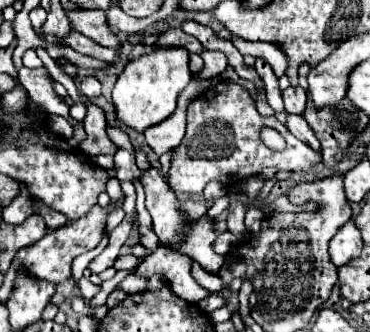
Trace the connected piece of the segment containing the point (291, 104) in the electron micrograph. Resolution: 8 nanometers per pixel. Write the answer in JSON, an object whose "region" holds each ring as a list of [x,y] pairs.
{"region":[[[289,87],[281,93],[283,103],[285,103],[285,111],[287,113],[303,113],[305,111],[305,89],[301,87]]]}

